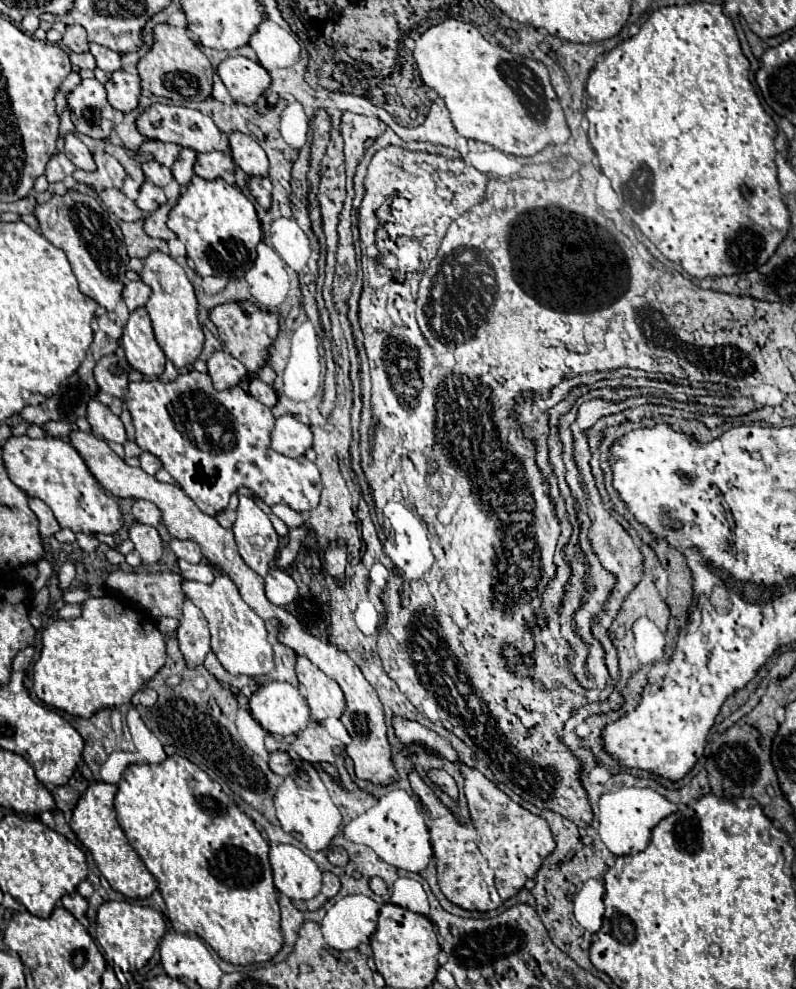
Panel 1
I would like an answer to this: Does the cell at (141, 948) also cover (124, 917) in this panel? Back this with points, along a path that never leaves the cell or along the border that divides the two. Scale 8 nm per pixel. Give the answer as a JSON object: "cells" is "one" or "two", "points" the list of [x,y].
{"cells":"one","points":[[136,933]]}

